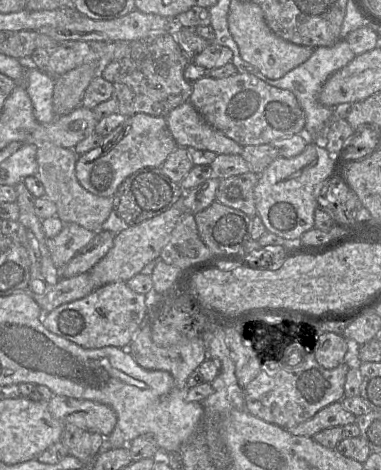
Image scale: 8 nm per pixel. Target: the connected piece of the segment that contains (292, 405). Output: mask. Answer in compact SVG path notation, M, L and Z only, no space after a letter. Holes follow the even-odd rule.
M307 328L299 329L296 341L290 342L279 354L278 345L269 344L262 350L259 374L244 388L245 409L253 416L285 429L312 418L319 410L345 397L344 384L349 370L344 362L334 369L321 367L315 359L315 340L307 339ZM279 356L280 361L263 359Z

